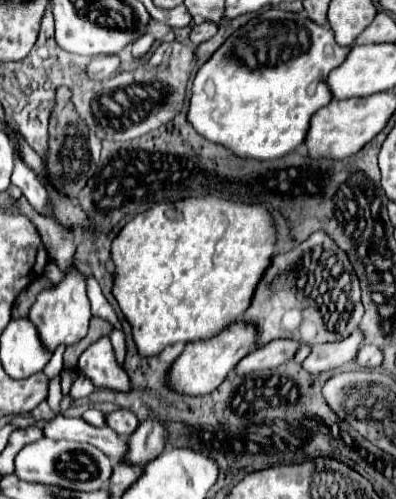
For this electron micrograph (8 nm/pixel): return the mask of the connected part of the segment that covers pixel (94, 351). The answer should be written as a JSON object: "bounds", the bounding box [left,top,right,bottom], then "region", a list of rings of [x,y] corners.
{"bounds":[60,336,130,396],"region":[[[104,336],[92,346],[88,346],[74,368],[64,366],[60,372],[60,386],[62,386],[62,396],[68,396],[70,386],[76,382],[76,378],[84,376],[89,378],[95,387],[114,388],[114,390],[128,390],[130,380],[126,372],[122,370],[120,364],[116,364],[114,348],[110,344],[110,338]]]}

